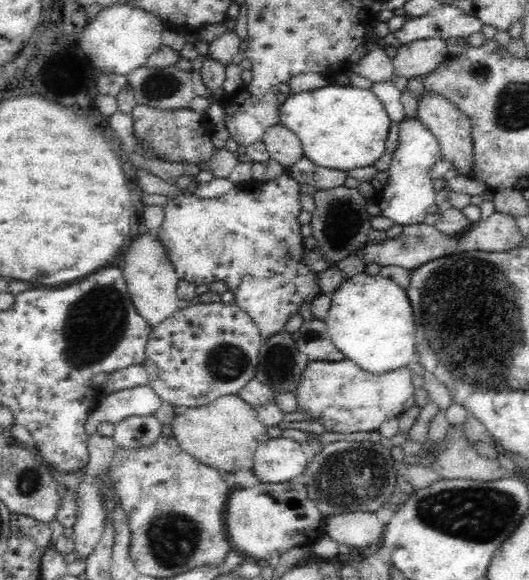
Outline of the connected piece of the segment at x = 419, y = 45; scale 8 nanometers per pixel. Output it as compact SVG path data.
M421 38L397 48L396 55L392 58L394 74L407 79L422 77L433 72L449 57L445 39Z

